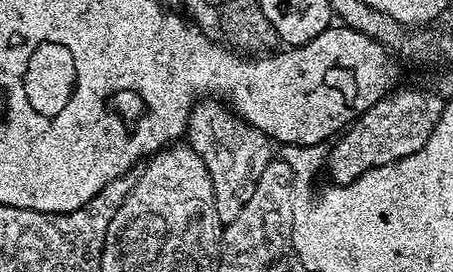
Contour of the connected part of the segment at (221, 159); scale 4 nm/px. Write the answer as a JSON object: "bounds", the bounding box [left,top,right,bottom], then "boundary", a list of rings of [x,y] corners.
{"bounds":[185,99,273,225],"boundary":[[[200,99],[195,102],[187,121],[185,137],[191,149],[201,155],[209,171],[217,219],[223,225],[233,223],[233,219],[241,215],[241,207],[249,203],[249,195],[253,195],[261,171],[265,171],[265,167],[273,159],[272,142],[261,130],[215,99]]]}

